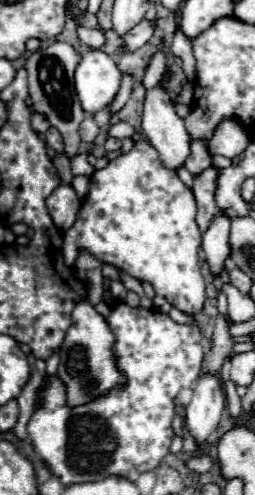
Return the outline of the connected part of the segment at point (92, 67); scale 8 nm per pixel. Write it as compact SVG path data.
M90 49L76 69L76 93L82 109L90 115L106 109L120 89L120 79L116 61L100 49Z

